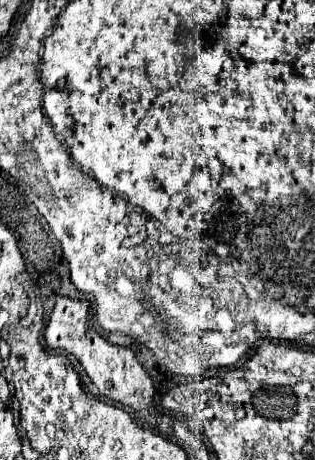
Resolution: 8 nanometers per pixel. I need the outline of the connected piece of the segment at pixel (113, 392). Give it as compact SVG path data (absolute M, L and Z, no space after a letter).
M69 297L59 299L53 309L51 321L45 329L45 341L51 349L69 351L81 363L81 367L85 369L85 373L89 375L89 379L93 381L93 385L99 389L99 393L103 397L109 397L125 407L135 407L137 411L139 411L139 407L147 407L147 409L143 409L143 413L147 413L147 417L155 411L155 405L153 405L155 387L153 387L151 377L143 371L141 363L135 359L131 349L113 345L95 331L91 303L69 299Z

